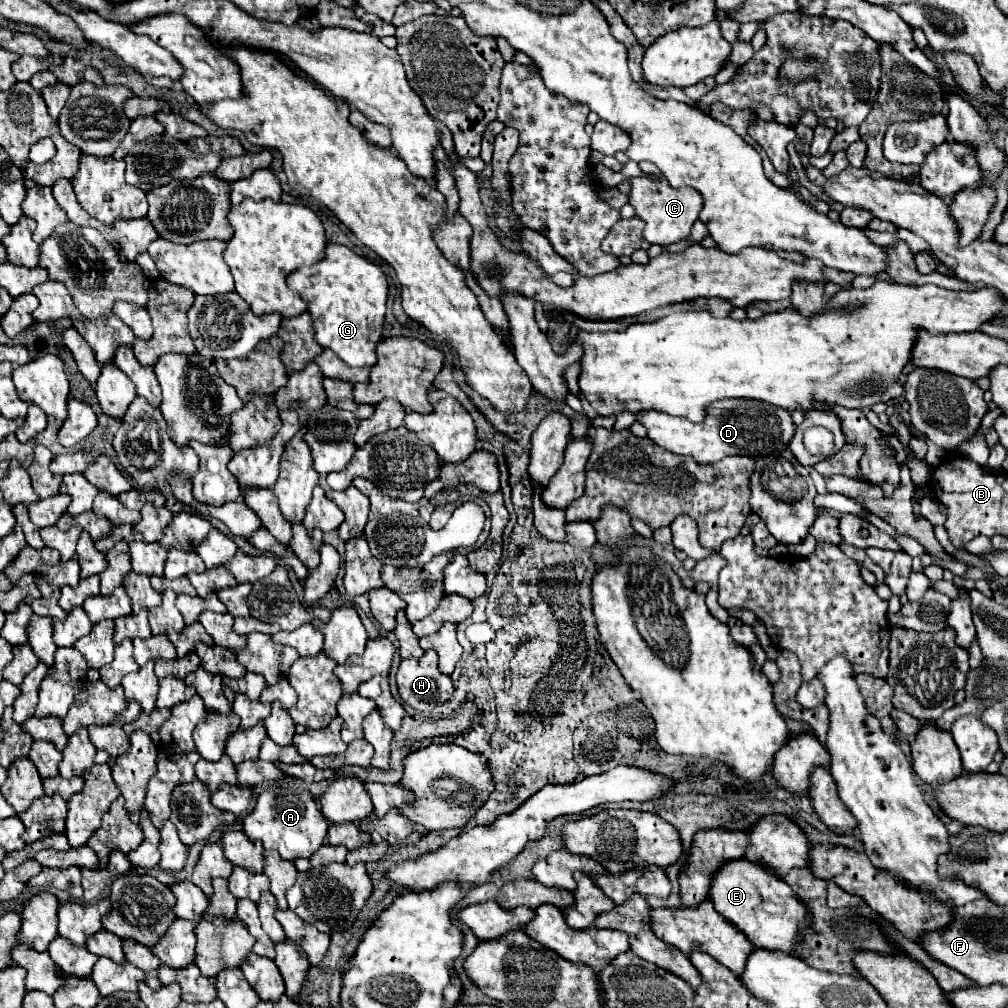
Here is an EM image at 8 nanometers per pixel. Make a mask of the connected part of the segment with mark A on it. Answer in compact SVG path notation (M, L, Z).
M284 776L284 780L264 786L258 794L254 810L242 820L242 830L252 842L260 840L266 850L278 850L284 860L310 858L324 844L328 826L330 822L320 812L316 798L292 776Z

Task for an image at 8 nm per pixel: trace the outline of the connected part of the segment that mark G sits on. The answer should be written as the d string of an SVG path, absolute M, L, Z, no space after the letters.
M328 244L322 262L298 268L288 274L286 282L308 302L318 344L334 350L348 366L372 368L376 364L376 344L382 340L388 298L388 280L378 266L360 258L346 246Z

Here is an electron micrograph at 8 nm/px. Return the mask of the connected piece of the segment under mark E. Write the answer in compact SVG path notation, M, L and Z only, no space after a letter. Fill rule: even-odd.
M746 858L724 862L712 876L710 900L718 914L730 924L740 928L756 948L792 952L796 934L808 926L808 912L804 904L794 896L790 886L760 862ZM772 906L772 908L770 908Z

